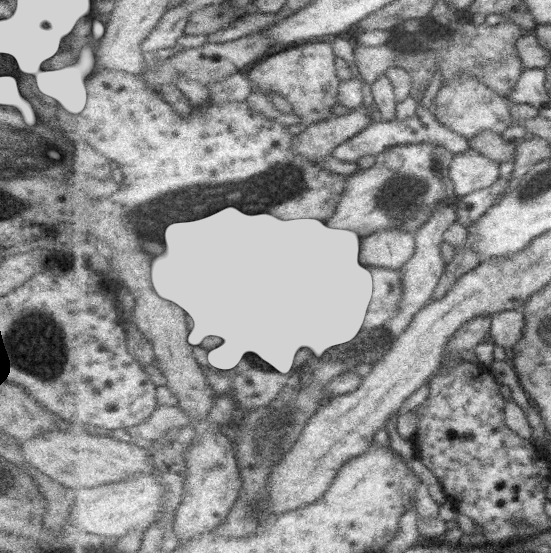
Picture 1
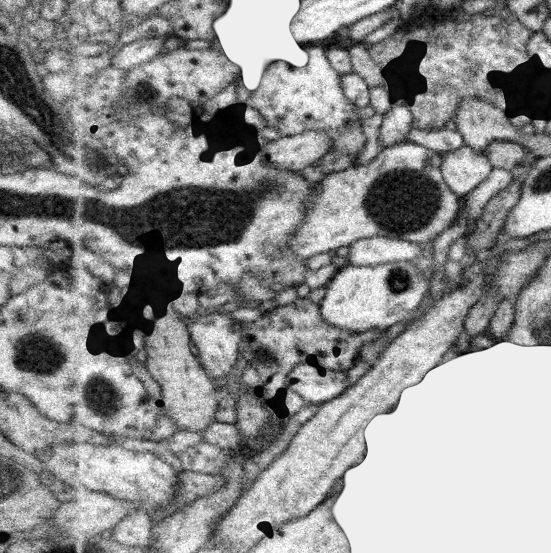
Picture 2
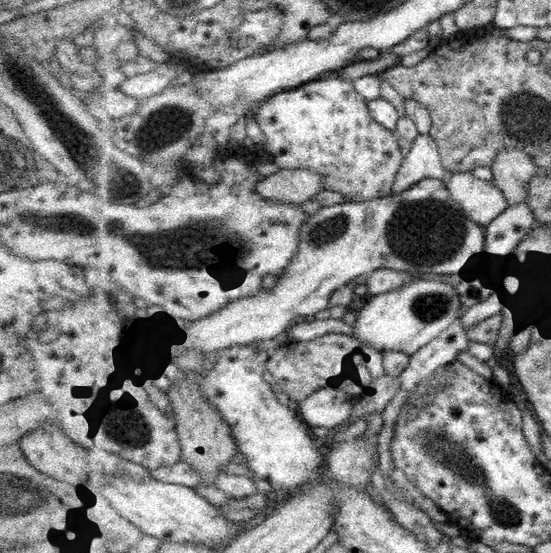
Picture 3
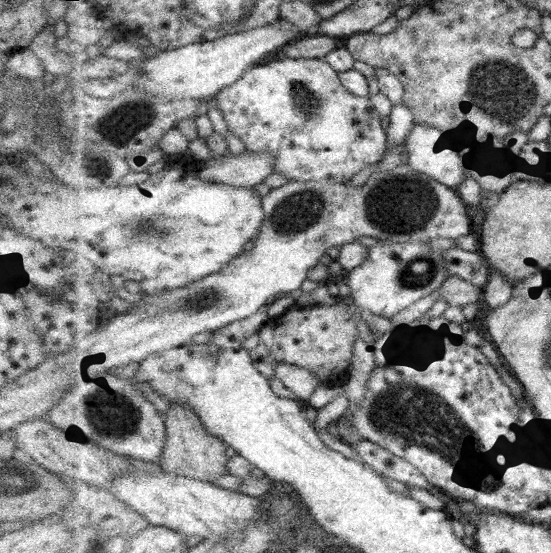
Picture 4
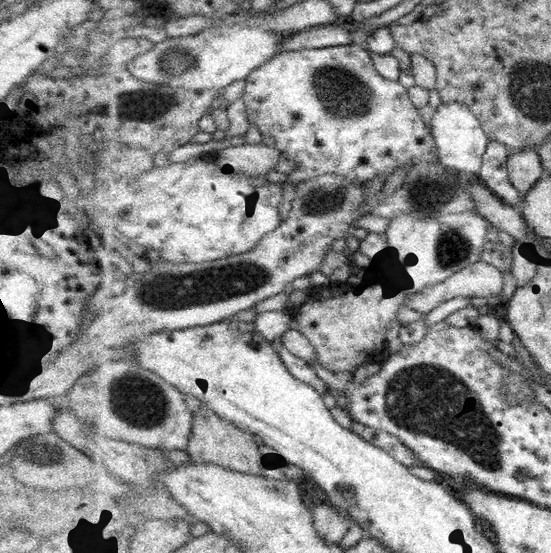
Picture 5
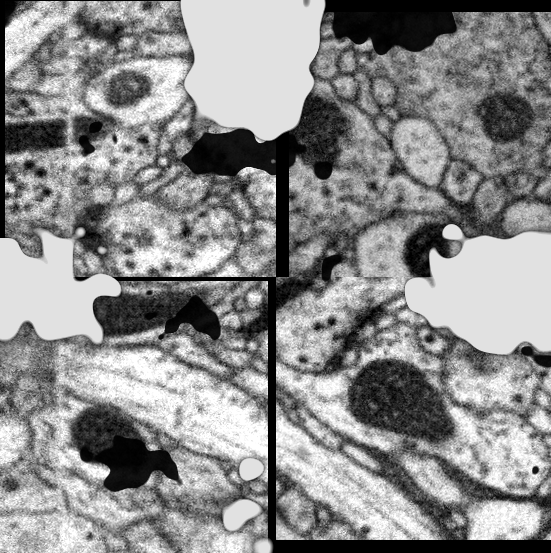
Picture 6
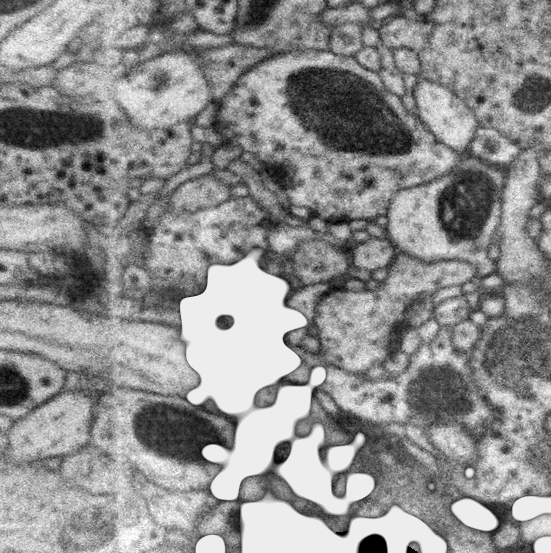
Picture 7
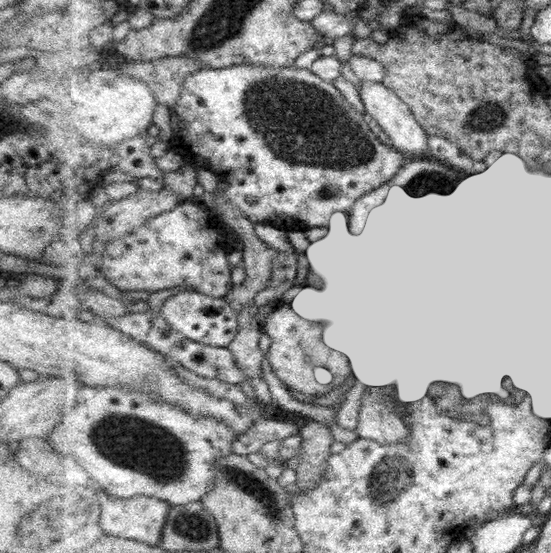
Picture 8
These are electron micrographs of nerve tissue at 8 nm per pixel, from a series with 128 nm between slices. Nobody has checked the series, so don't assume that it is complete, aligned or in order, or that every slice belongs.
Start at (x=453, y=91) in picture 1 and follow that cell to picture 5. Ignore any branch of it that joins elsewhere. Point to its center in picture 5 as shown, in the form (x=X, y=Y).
(x=525, y=170)

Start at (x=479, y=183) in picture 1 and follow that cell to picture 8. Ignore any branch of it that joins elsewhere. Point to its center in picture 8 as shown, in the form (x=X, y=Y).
(x=405, y=133)

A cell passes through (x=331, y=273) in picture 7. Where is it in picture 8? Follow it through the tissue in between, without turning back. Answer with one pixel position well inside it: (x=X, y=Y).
(x=259, y=259)

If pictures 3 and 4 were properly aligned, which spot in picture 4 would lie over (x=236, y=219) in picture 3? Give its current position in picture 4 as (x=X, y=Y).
(x=212, y=196)

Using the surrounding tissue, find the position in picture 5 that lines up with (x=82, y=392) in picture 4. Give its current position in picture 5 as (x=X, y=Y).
(x=106, y=367)

